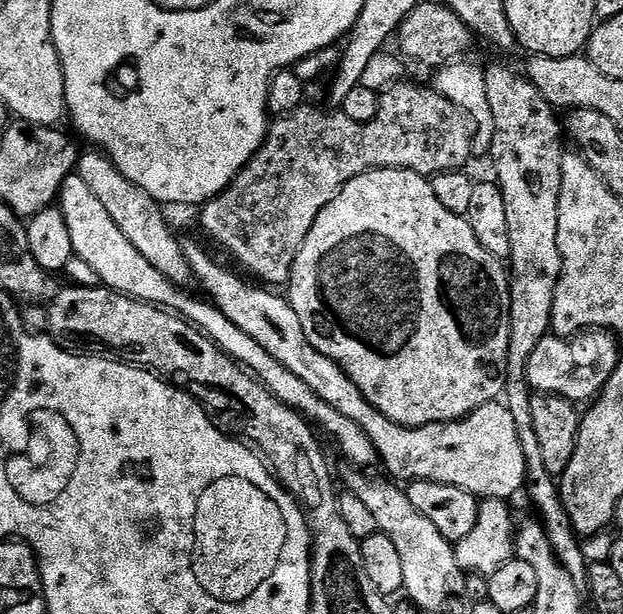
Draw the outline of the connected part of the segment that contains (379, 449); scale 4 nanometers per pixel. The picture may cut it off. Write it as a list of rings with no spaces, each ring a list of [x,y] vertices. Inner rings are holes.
[[[193,241],[184,242],[187,263],[191,267],[196,284],[201,284],[200,292],[212,305],[243,335],[251,335],[271,359],[283,363],[291,375],[299,375],[323,403],[331,403],[335,411],[347,415],[354,423],[359,423],[363,431],[367,431],[367,439],[375,447],[380,464],[390,478],[401,483],[411,481],[430,481],[431,483],[447,483],[451,487],[459,487],[478,499],[486,501],[508,502],[509,497],[520,494],[525,487],[525,460],[523,446],[519,443],[519,435],[515,432],[511,411],[504,403],[494,403],[479,407],[473,413],[460,417],[457,421],[444,421],[434,425],[424,425],[418,429],[408,429],[399,423],[391,423],[381,412],[351,383],[351,379],[337,365],[336,361],[315,351],[311,347],[311,339],[303,331],[303,323],[299,323],[299,315],[291,307],[291,303],[277,291],[270,291],[256,284],[248,285],[244,276],[236,277],[229,269],[224,269],[207,250]]]

